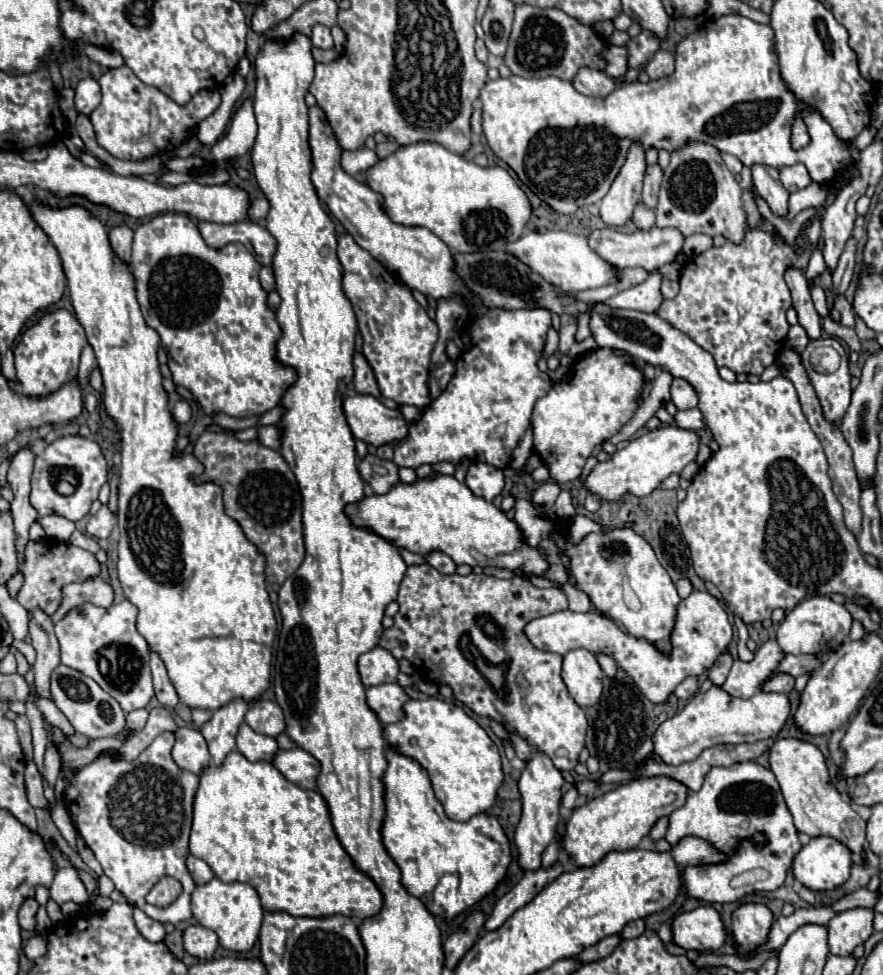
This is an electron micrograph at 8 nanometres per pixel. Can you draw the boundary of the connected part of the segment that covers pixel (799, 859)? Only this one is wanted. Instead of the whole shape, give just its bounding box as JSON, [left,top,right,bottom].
[793,837,853,891]

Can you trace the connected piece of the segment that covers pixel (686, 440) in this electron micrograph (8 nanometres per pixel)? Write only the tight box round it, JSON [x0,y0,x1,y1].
[581,425,699,501]

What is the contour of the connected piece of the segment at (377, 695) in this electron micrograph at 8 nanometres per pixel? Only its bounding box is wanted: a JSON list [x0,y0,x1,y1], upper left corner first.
[367,683,407,725]

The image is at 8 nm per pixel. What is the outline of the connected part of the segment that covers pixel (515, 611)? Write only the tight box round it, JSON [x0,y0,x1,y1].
[379,563,587,771]

